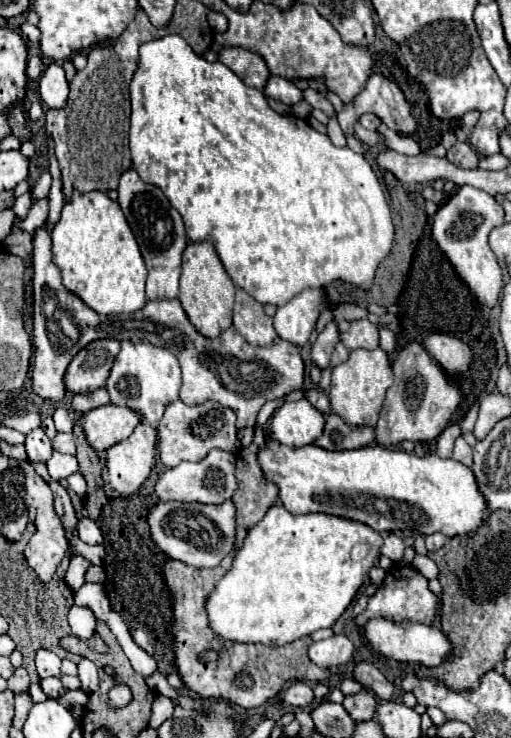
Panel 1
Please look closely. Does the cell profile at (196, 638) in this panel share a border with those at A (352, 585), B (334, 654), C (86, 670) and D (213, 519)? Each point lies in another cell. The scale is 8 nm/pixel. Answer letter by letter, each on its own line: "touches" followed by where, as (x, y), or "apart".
A: touches (231, 640)
B: touches (312, 661)
C: apart
D: touches (197, 566)

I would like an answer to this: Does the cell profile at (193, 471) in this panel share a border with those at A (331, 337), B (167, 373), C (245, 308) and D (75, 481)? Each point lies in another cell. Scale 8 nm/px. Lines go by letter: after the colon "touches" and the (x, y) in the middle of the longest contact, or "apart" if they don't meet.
A: apart
B: apart
C: apart
D: apart

